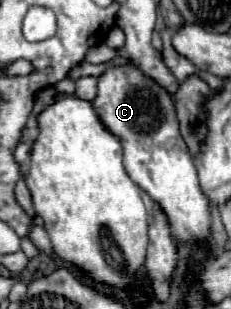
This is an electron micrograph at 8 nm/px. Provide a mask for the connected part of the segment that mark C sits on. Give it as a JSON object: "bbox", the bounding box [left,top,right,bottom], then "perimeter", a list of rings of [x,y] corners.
{"bbox":[93,63,211,241],"perimeter":[[[131,63],[107,67],[97,79],[99,85],[93,109],[105,127],[121,139],[123,165],[129,177],[161,205],[177,241],[207,239],[211,207],[199,187],[193,157],[179,135],[179,121],[171,93]]]}

